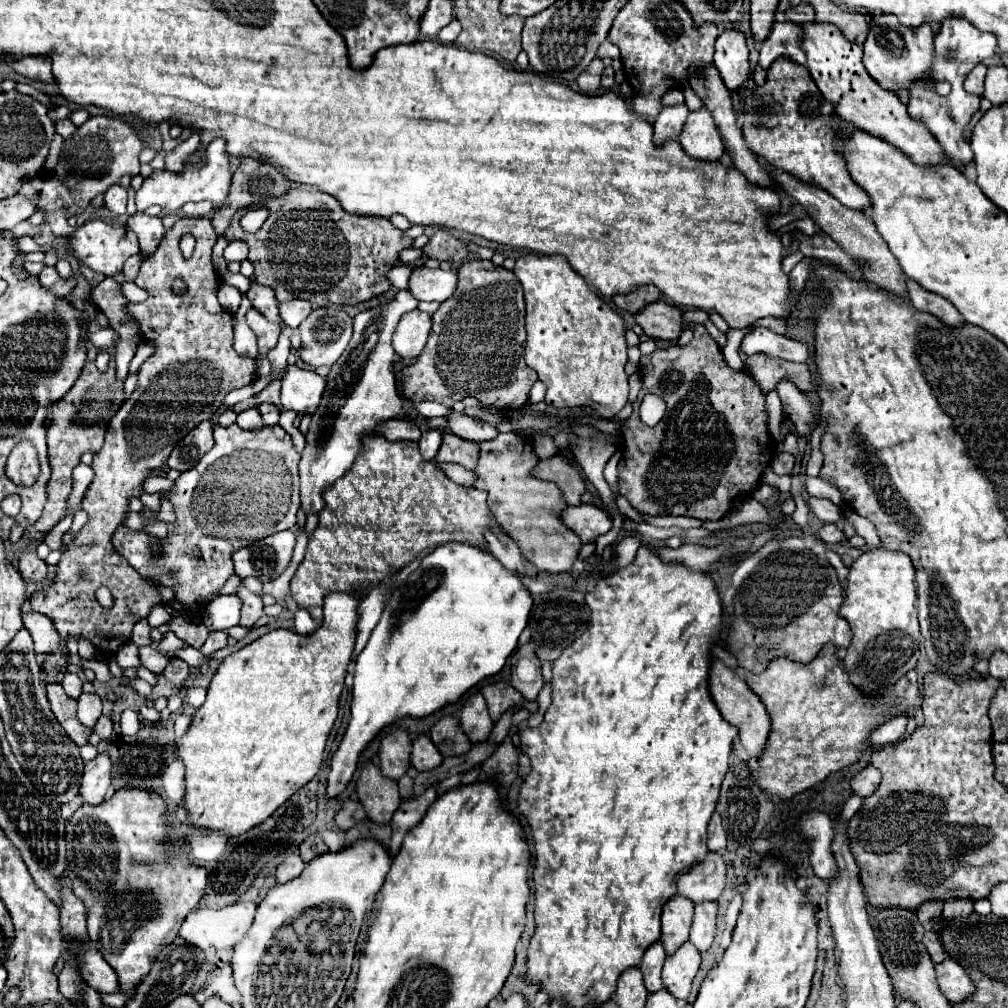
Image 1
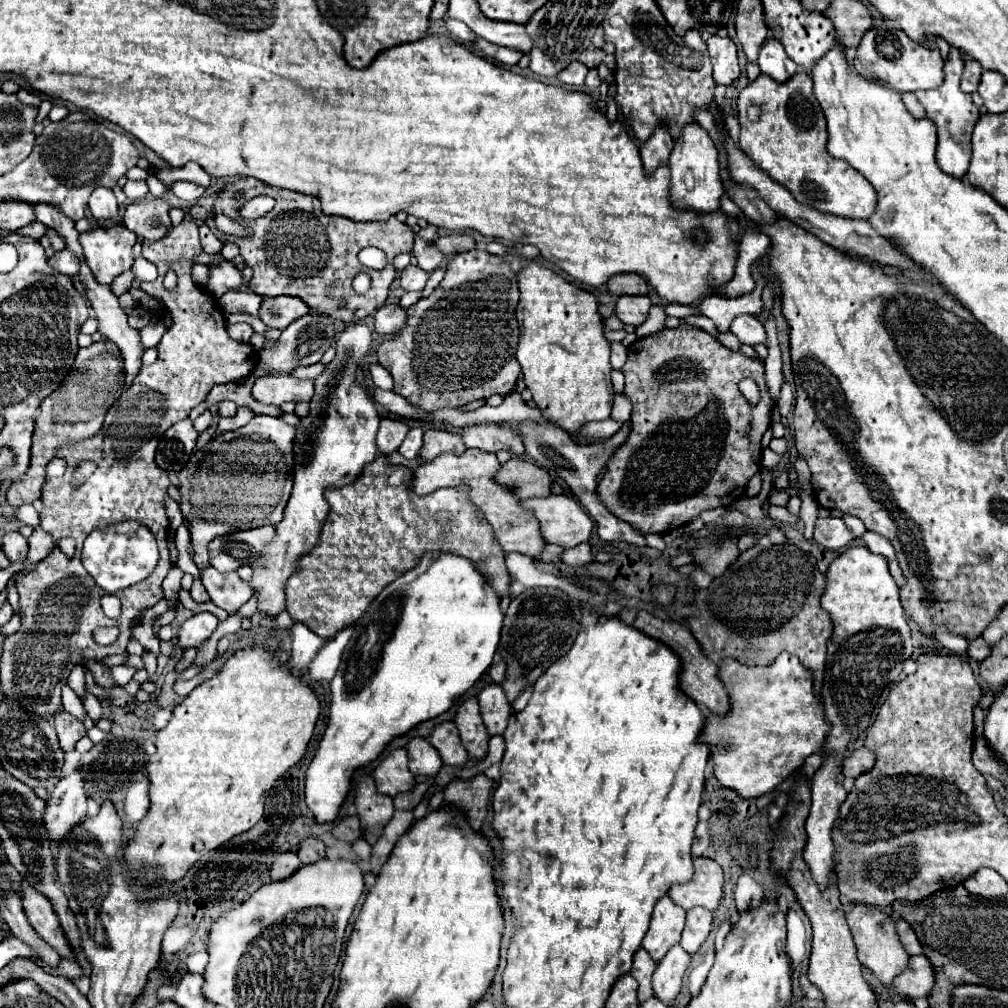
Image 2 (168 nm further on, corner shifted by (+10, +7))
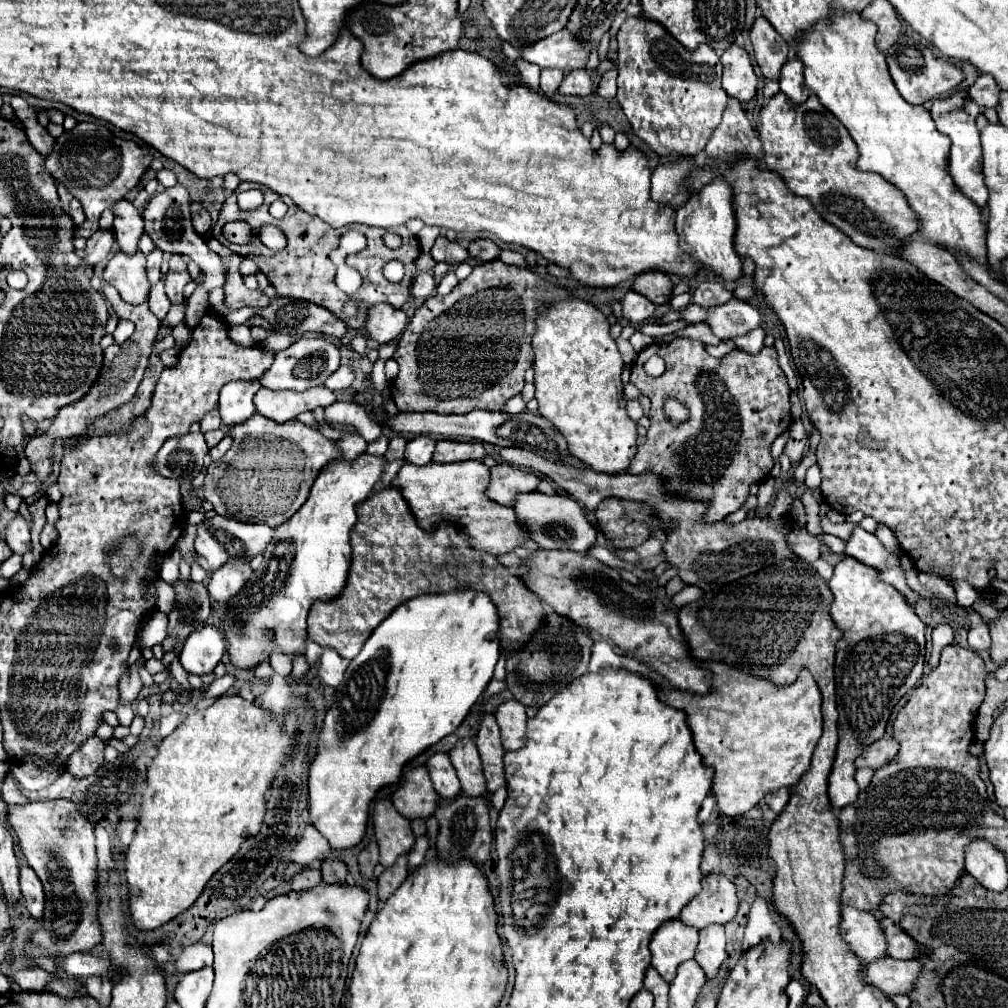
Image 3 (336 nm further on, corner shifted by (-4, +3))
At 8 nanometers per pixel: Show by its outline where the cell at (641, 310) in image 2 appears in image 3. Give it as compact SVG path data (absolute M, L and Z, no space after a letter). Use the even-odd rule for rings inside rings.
M628 291L622 299L622 315L632 325L640 325L640 323L652 319L654 311L656 311L656 305L634 291Z

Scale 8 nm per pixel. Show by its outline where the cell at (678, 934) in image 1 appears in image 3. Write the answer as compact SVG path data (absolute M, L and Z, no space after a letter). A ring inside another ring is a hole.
M668 921L662 925L650 943L652 967L660 973L660 977L670 983L676 975L680 963L694 957L698 945L698 931L682 925L682 921Z

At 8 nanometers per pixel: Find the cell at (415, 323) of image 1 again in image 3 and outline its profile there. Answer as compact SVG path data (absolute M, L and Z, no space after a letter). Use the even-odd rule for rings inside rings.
M372 305L364 321L364 331L378 343L390 343L404 331L406 321L408 317L402 309L394 309L390 305Z

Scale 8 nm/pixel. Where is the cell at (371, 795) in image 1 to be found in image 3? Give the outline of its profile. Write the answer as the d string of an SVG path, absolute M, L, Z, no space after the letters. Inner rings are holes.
M380 799L374 805L374 833L380 845L380 863L386 869L390 869L400 855L410 853L416 841L410 821L402 817L388 799Z

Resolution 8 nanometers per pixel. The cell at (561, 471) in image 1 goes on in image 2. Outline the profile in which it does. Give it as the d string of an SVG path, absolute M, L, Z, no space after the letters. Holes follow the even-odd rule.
M514 457L502 463L496 481L502 481L504 485L516 485L516 493L520 493L520 499L552 495L550 473L524 457Z

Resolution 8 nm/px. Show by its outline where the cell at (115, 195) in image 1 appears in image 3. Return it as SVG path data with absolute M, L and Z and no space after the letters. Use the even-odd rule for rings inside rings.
M118 201L114 205L114 235L118 241L118 247L126 255L134 255L138 251L138 241L144 233L144 221L140 211L128 203L128 201Z

